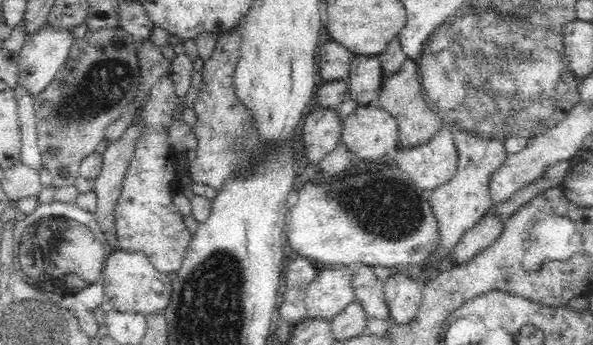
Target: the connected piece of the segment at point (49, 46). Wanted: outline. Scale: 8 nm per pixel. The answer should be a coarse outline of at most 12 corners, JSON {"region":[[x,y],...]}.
{"region":[[42,24],[19,54],[20,84],[39,94],[77,38]]}

